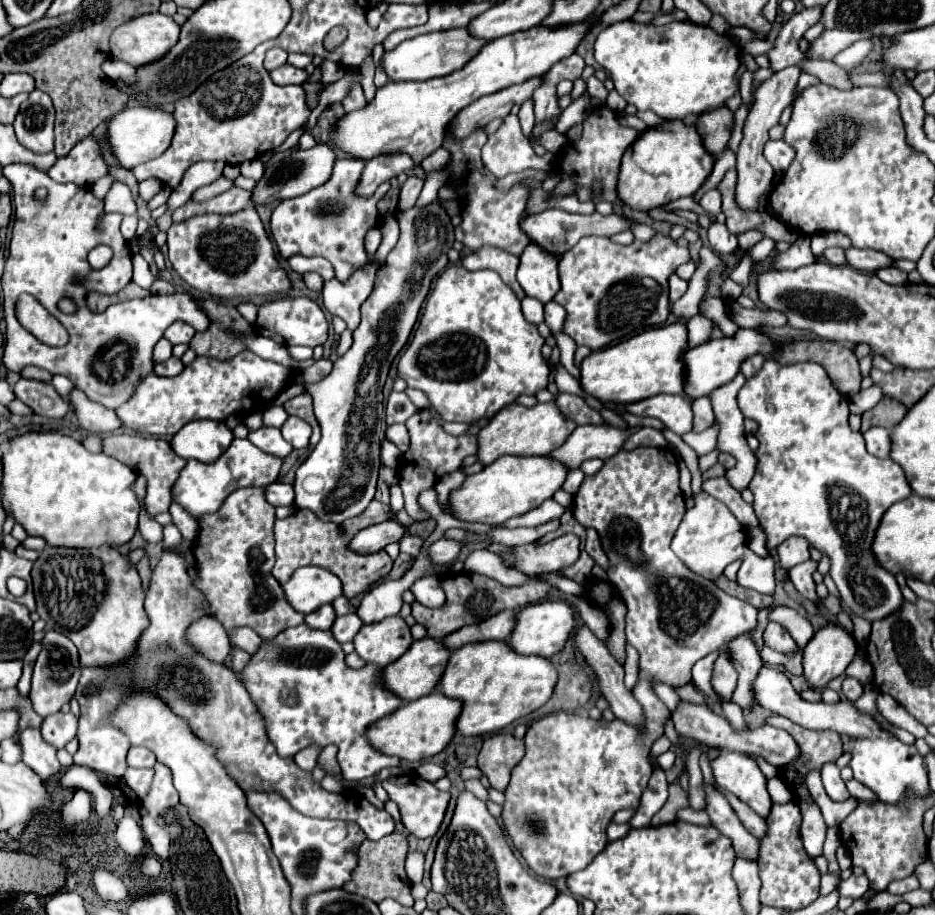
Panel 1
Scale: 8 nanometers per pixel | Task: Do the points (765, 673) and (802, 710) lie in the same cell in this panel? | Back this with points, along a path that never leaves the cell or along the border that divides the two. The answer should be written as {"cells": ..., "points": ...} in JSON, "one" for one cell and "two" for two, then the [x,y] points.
{"cells":"one","points":[[779,696]]}

